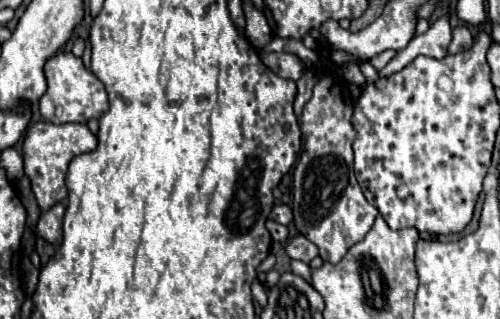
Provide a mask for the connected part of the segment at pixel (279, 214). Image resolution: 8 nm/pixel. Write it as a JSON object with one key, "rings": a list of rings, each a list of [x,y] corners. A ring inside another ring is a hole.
{"rings":[[[273,206],[271,208],[271,218],[279,224],[289,224],[291,222],[291,208],[289,206]]]}

